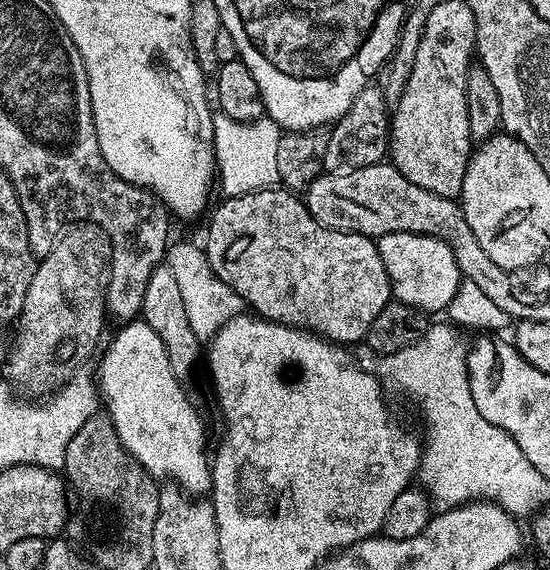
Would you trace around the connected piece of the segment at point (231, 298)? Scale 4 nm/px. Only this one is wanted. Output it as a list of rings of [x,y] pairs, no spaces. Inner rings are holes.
[[[170,242],[163,260],[164,266],[175,273],[175,281],[179,285],[179,294],[183,297],[183,309],[187,313],[187,321],[198,339],[208,341],[227,321],[242,314],[243,304],[239,293],[235,293],[226,283],[219,281],[209,267],[205,252],[193,243]]]

